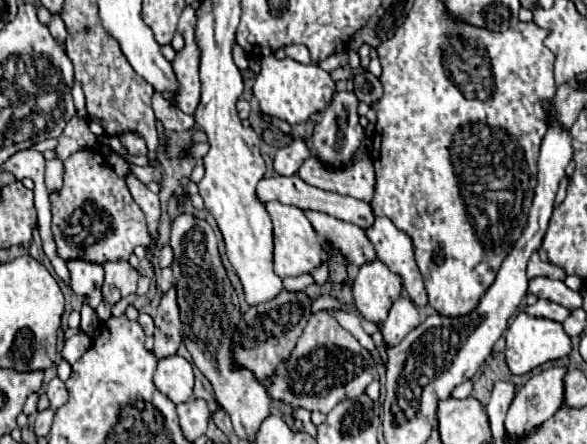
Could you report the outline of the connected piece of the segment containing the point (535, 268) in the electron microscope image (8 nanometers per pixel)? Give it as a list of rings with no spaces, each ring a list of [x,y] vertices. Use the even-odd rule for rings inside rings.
[[[537,253],[531,255],[529,259],[529,265],[527,265],[527,277],[529,279],[535,279],[535,277],[547,277],[547,279],[561,279],[565,281],[565,271],[553,263],[545,263],[539,259]]]

